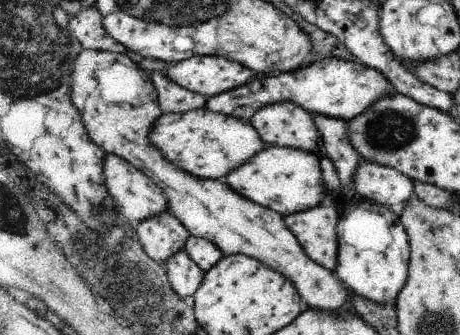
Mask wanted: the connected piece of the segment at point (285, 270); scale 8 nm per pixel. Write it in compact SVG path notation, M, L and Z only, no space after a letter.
M84 48L79 50L81 56L73 58L72 100L80 109L80 112L84 114L85 126L87 126L92 140L96 141L108 154L113 153L124 157L147 173L148 176L151 176L152 180L155 180L167 192L169 202L171 202L171 212L185 224L191 235L215 242L224 250L226 257L243 254L255 258L255 260L258 259L261 265L267 265L268 268L277 270L292 281L297 293L301 294L301 299L305 300L308 308L319 308L325 310L325 312L333 312L333 314L355 312L355 306L349 300L350 290L344 285L344 282L333 271L325 269L323 265L316 264L308 257L303 246L297 241L295 234L291 232L287 222L279 213L241 196L223 179L197 178L191 172L185 172L183 168L173 164L153 144L153 128L156 128L157 120L160 120L165 113L161 107L159 92L154 84L152 74L148 70L143 70L136 58L131 59L130 53L120 54Z

